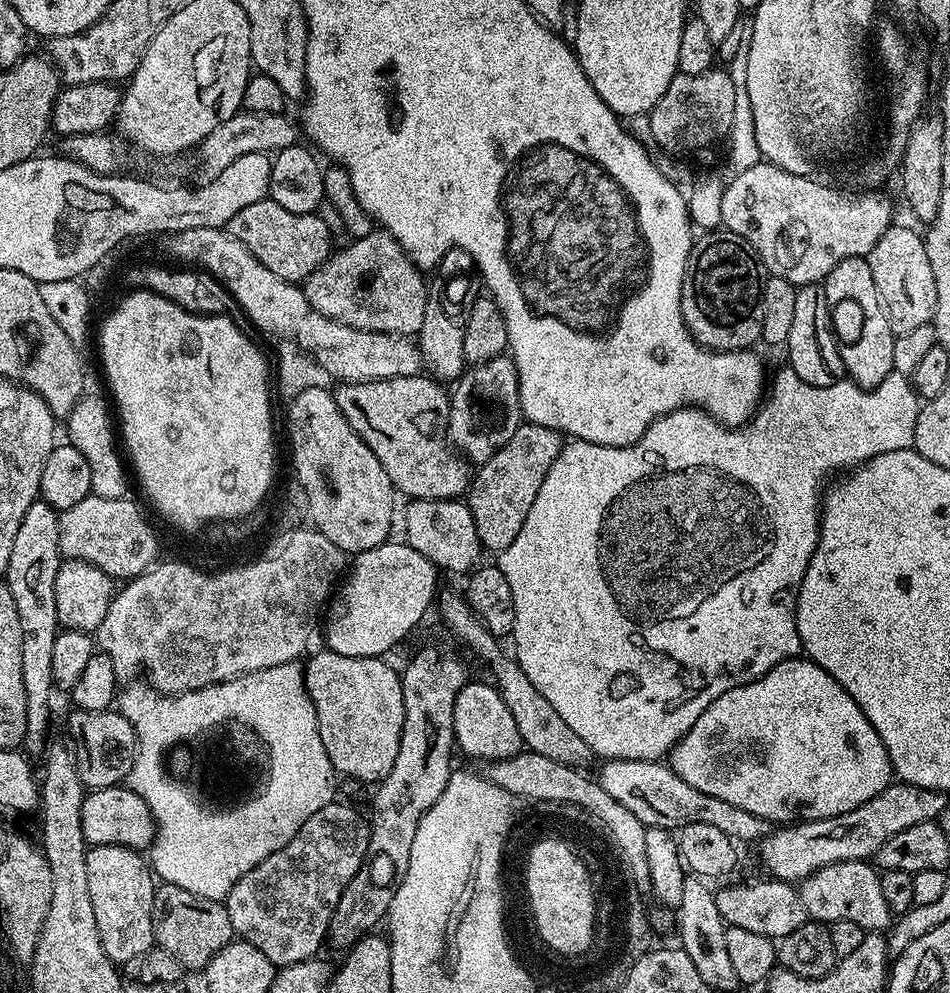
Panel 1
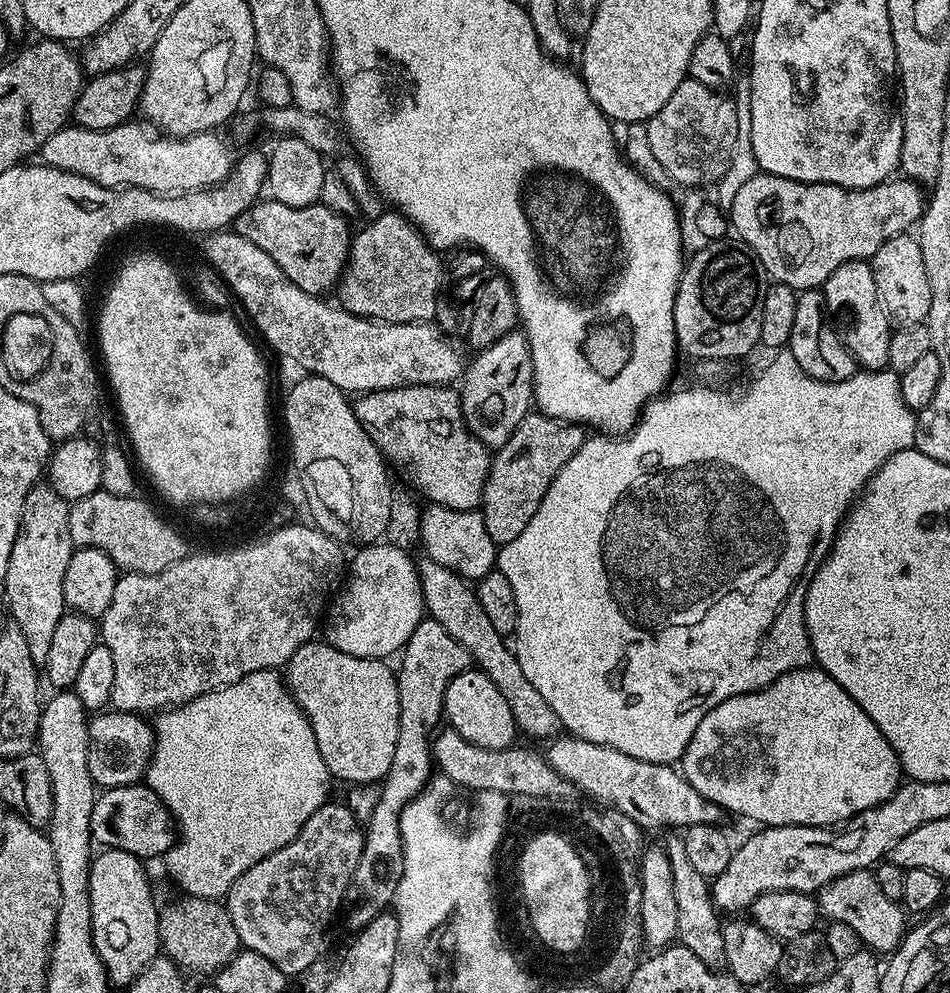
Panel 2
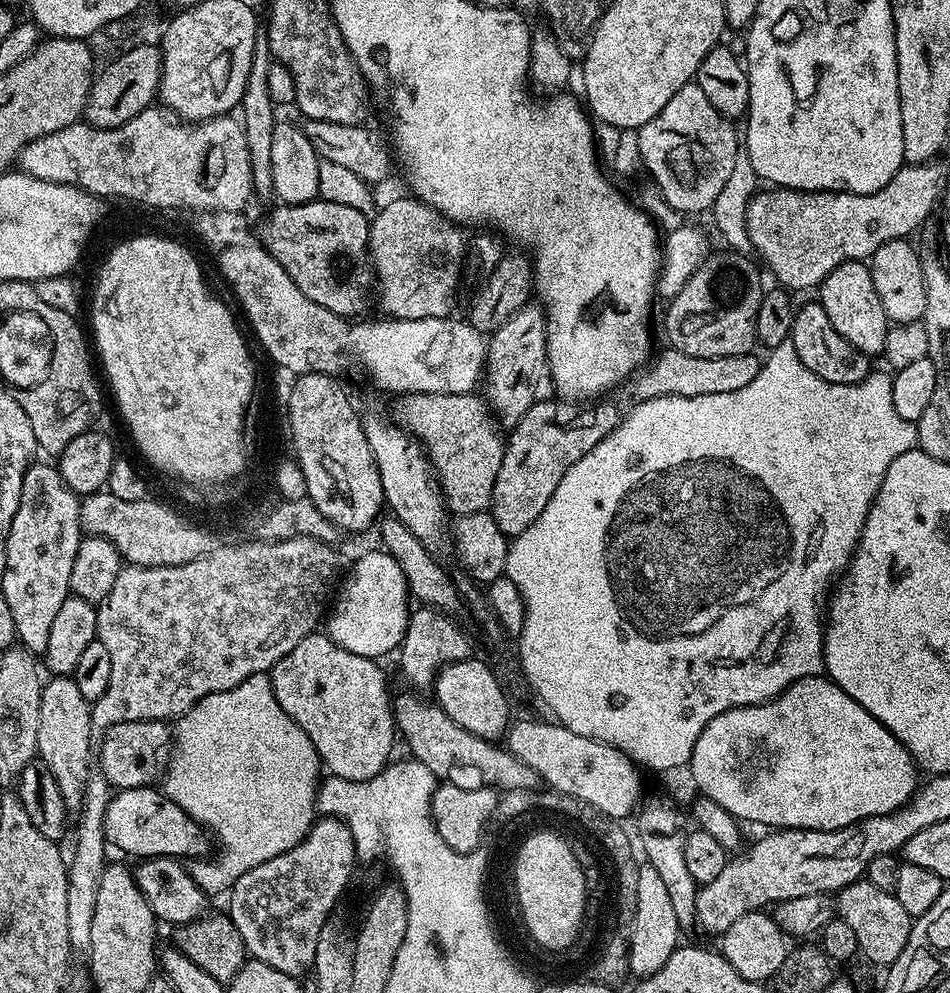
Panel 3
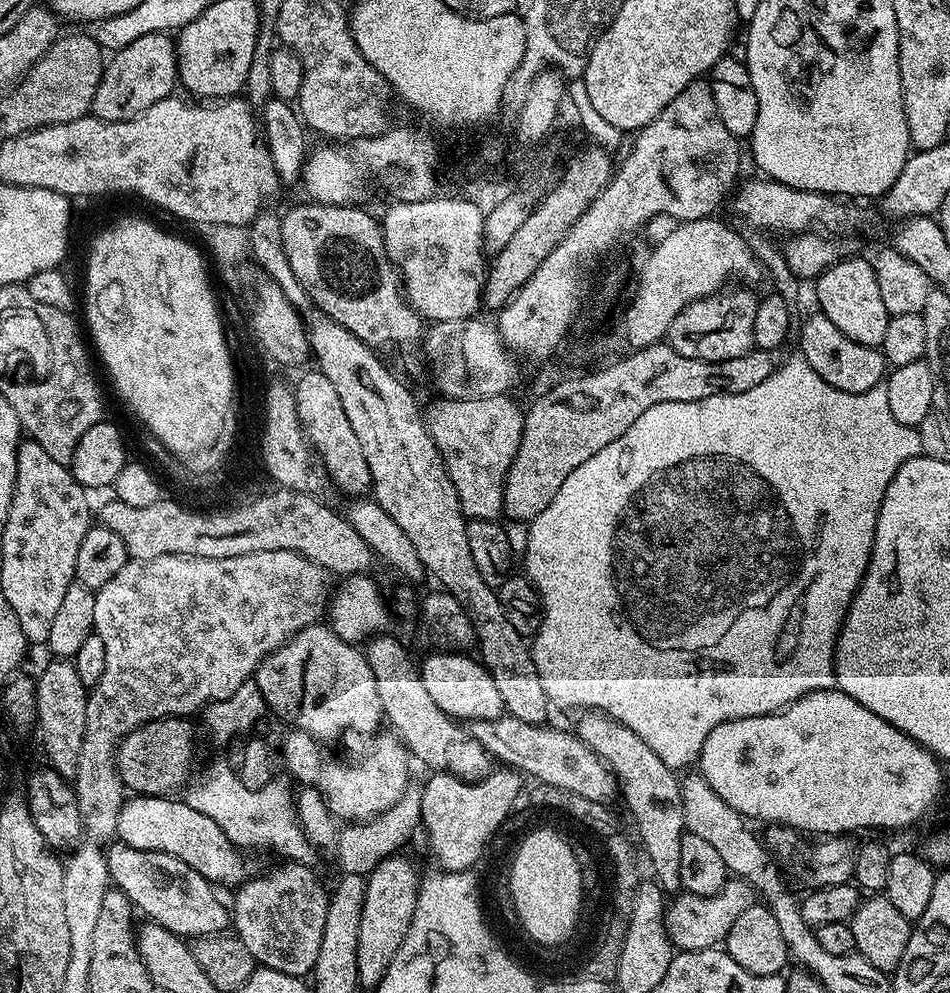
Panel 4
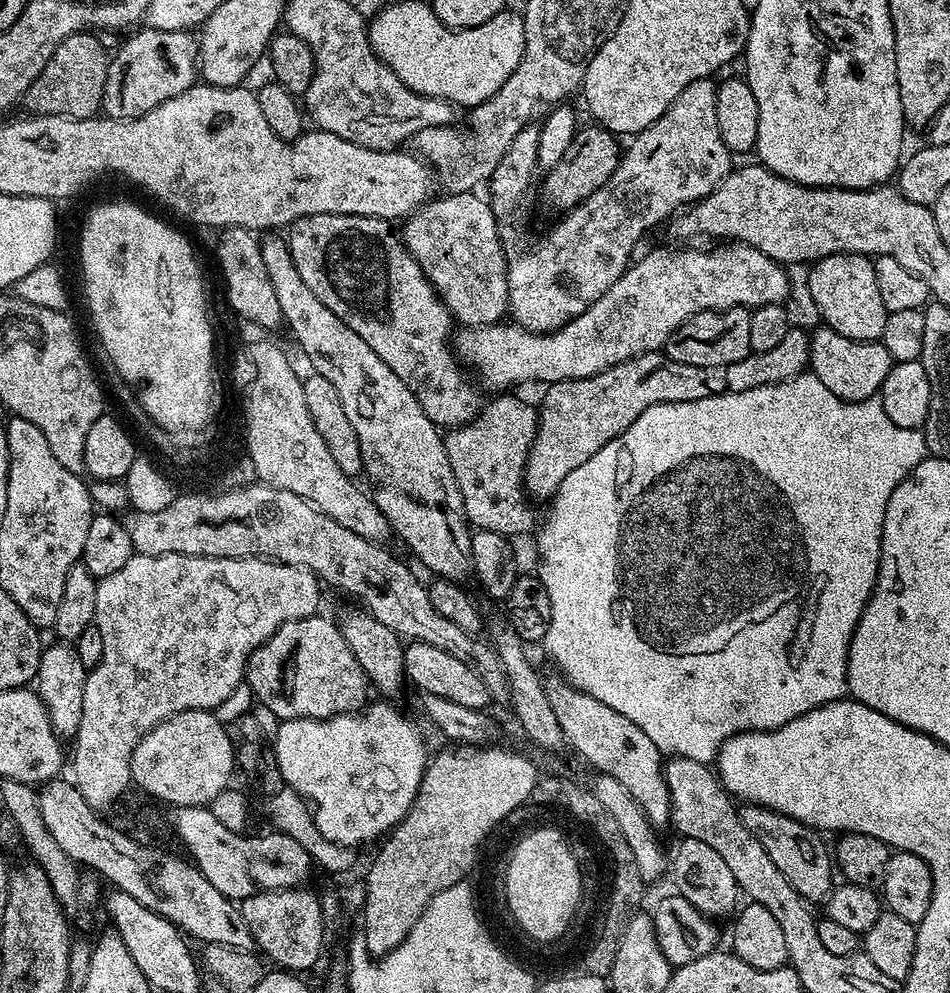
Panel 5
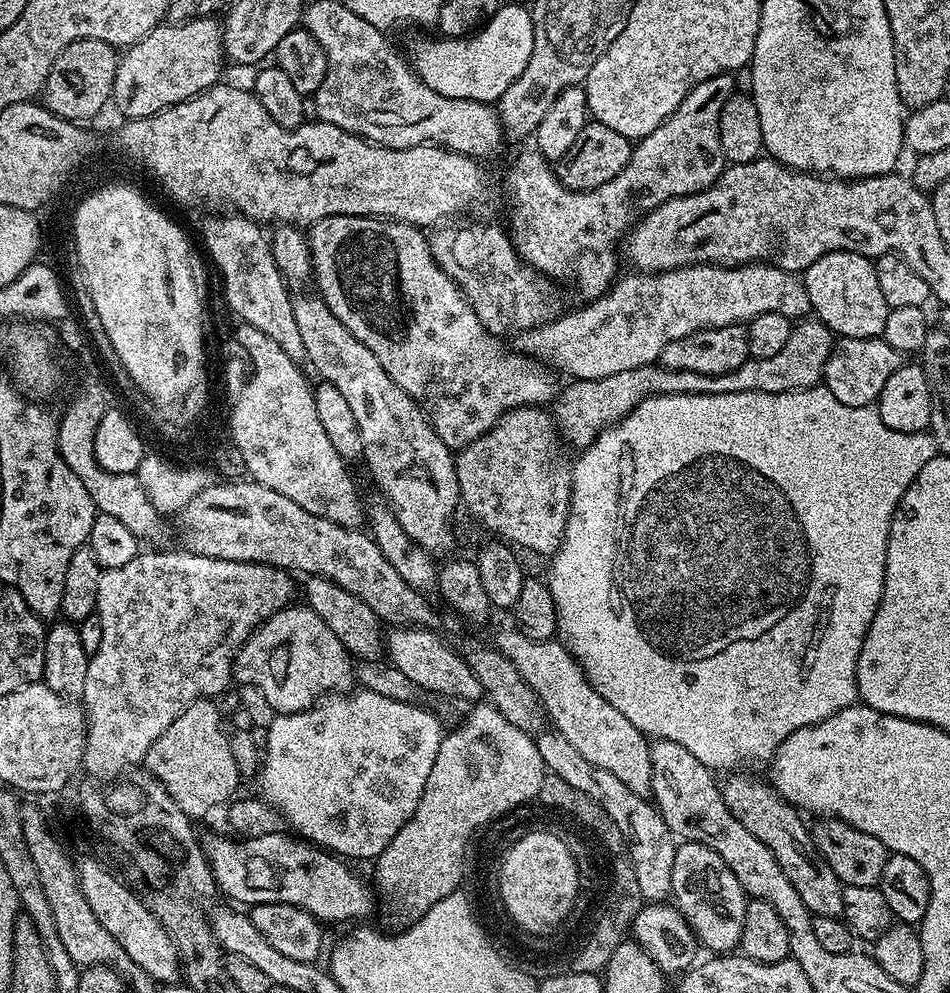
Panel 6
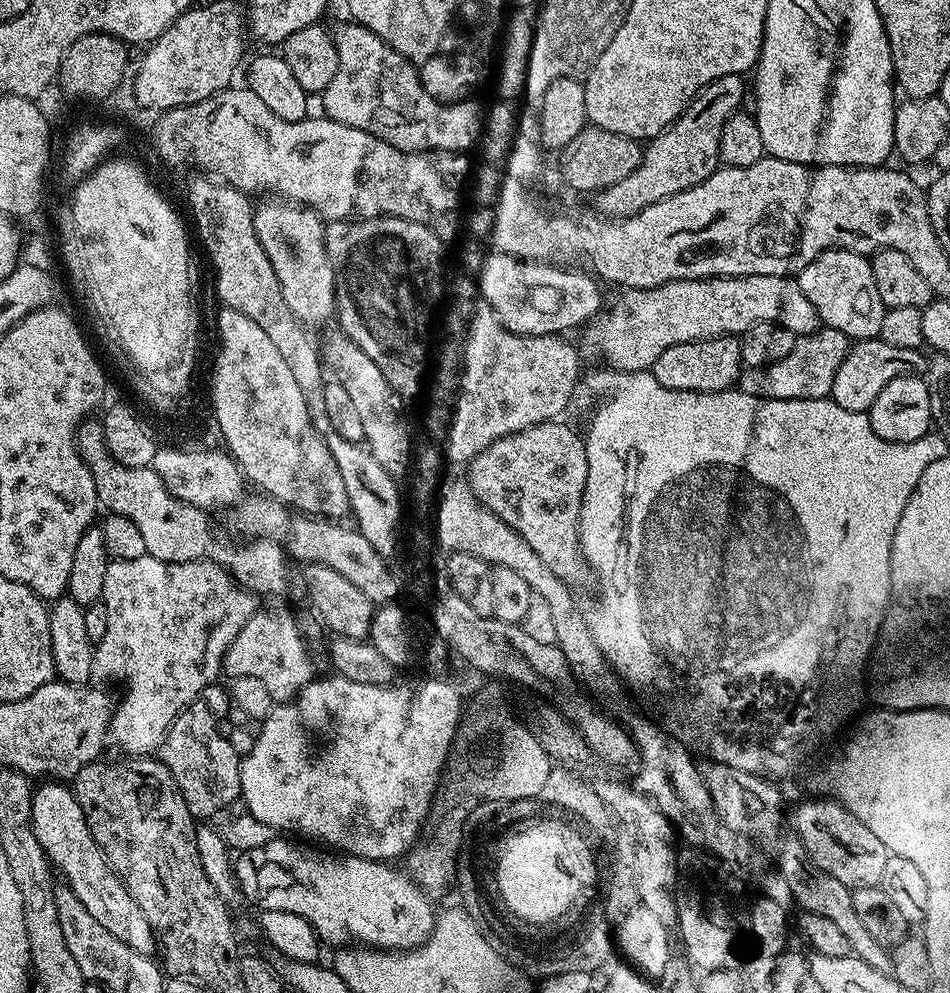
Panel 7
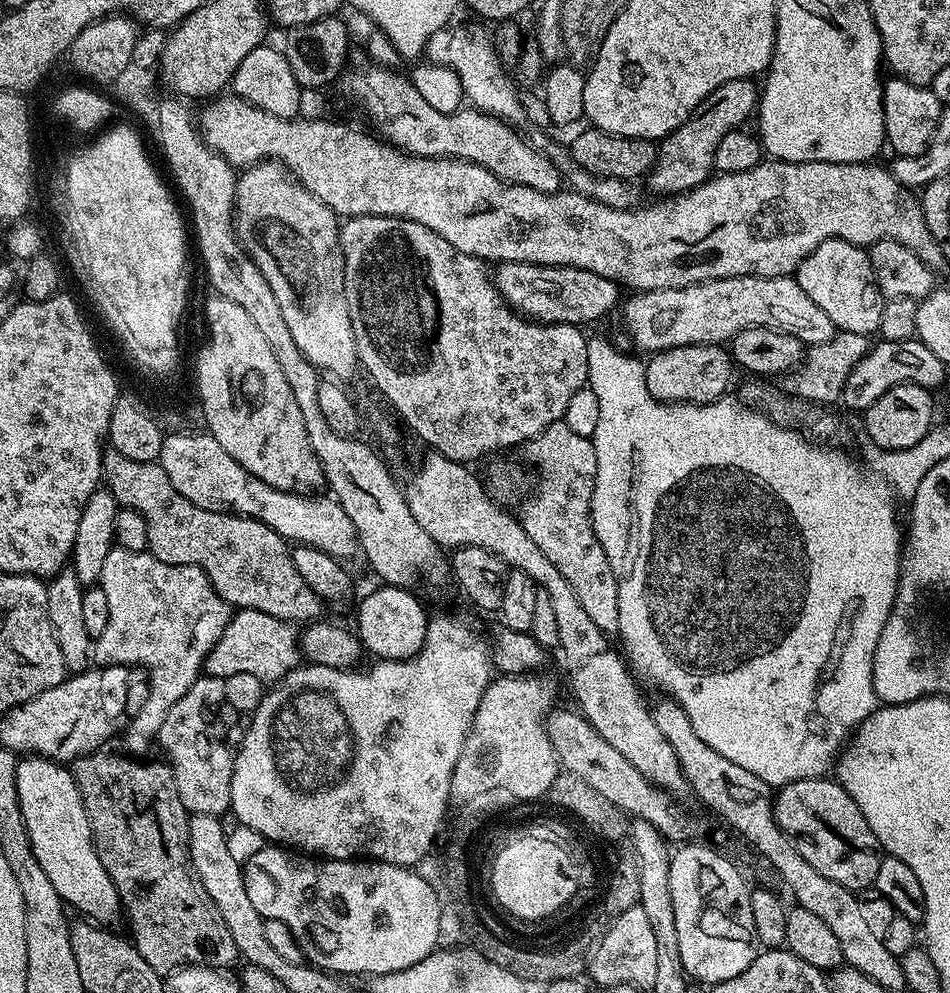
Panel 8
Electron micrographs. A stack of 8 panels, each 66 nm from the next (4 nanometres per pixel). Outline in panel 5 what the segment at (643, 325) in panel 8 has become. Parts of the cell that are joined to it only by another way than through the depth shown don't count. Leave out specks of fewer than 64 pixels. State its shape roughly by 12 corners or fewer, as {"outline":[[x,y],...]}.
{"outline":[[749,244],[656,248],[558,331],[464,326],[488,388],[590,378],[699,312],[787,301]]}

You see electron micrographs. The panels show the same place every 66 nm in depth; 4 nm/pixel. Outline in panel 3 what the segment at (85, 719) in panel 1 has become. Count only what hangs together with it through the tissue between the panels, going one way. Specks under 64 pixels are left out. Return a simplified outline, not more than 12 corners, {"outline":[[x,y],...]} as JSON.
{"outline":[[165,721],[118,722],[98,744],[113,789],[161,779]]}

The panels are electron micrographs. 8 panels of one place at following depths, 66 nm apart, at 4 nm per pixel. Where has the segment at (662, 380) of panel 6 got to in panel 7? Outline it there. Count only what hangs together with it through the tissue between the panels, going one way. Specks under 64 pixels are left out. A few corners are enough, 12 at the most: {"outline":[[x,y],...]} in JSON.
{"outline":[[821,326],[786,358],[745,367],[739,391],[759,400],[832,395],[850,341]]}

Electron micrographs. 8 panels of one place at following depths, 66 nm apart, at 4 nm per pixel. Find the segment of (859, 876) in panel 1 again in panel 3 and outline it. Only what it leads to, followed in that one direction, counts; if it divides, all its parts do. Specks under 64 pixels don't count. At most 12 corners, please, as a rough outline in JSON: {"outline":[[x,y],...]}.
{"outline":[[867,878],[841,888],[839,919],[861,957],[887,966],[906,950],[914,917]]}

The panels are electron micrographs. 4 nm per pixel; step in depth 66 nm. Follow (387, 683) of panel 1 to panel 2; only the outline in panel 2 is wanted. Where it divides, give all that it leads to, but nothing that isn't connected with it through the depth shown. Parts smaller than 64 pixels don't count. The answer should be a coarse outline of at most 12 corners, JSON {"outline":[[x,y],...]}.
{"outline":[[309,642],[282,675],[329,777],[383,781],[396,672]]}

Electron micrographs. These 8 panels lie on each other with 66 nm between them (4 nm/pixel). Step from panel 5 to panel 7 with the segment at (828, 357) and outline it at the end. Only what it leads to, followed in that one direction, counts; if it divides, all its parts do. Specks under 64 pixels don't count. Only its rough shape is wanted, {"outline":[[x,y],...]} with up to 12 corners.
{"outline":[[879,338],[849,347],[831,400],[867,412],[882,386],[928,371],[918,348]]}

